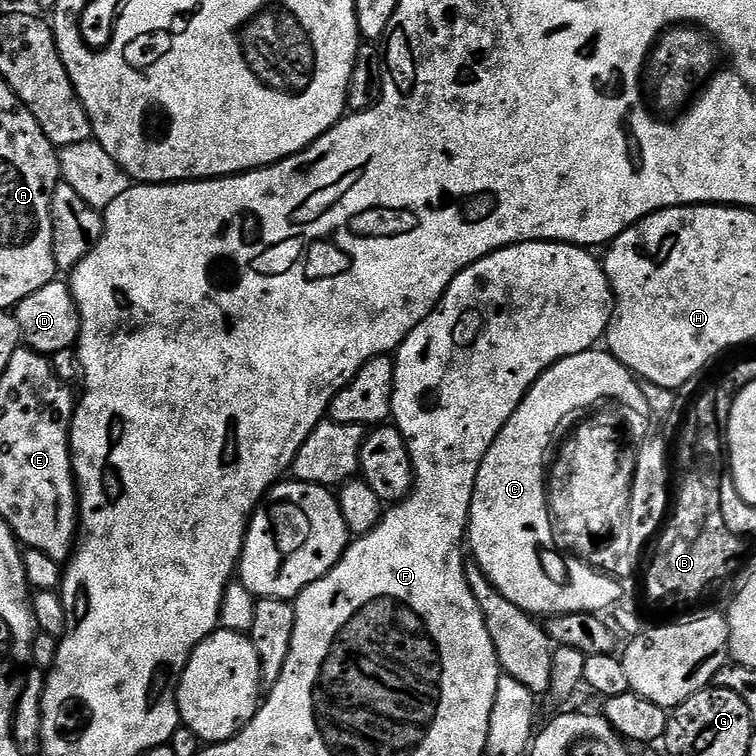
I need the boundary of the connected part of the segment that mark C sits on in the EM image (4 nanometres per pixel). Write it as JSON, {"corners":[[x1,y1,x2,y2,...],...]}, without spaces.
{"corners":[[593,350,574,354,570,358,562,358,554,366,550,366,530,386,530,390,522,398,518,410,502,426,502,430,494,438,490,450,486,450,486,458,482,458,482,466,478,470,478,478,474,482,474,498,468,515,467,543,472,544,471,555,486,574,496,591,512,602,514,606,521,608,533,618,551,618,565,616,575,612,603,613,621,601,616,595,616,586,608,584,608,580,598,582,596,578,587,573,587,569,579,565,569,564,565,555,550,546,549,524,544,515,545,501,539,497,541,478,539,476,544,459,546,458,546,435,550,434,550,426,554,419,562,415,563,409,570,406,586,405,590,400,596,400,596,396,610,396,623,401,636,412,652,416,650,405,646,402,646,396,642,394,641,381,633,376,618,358,614,358,607,350]]}

